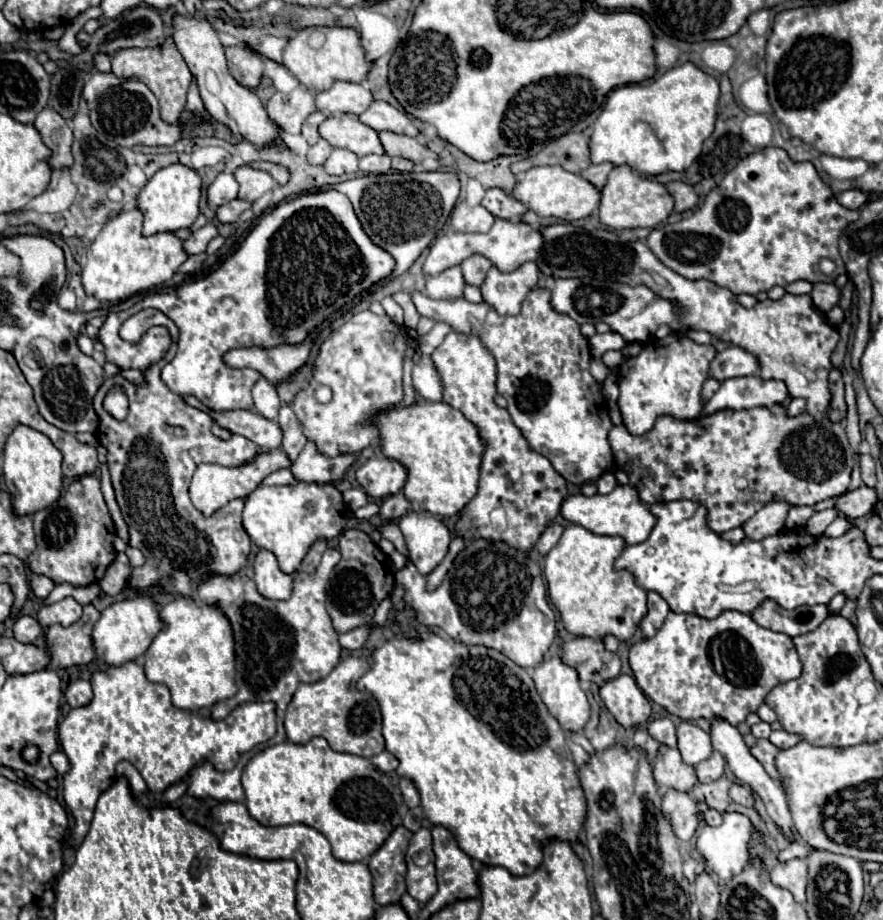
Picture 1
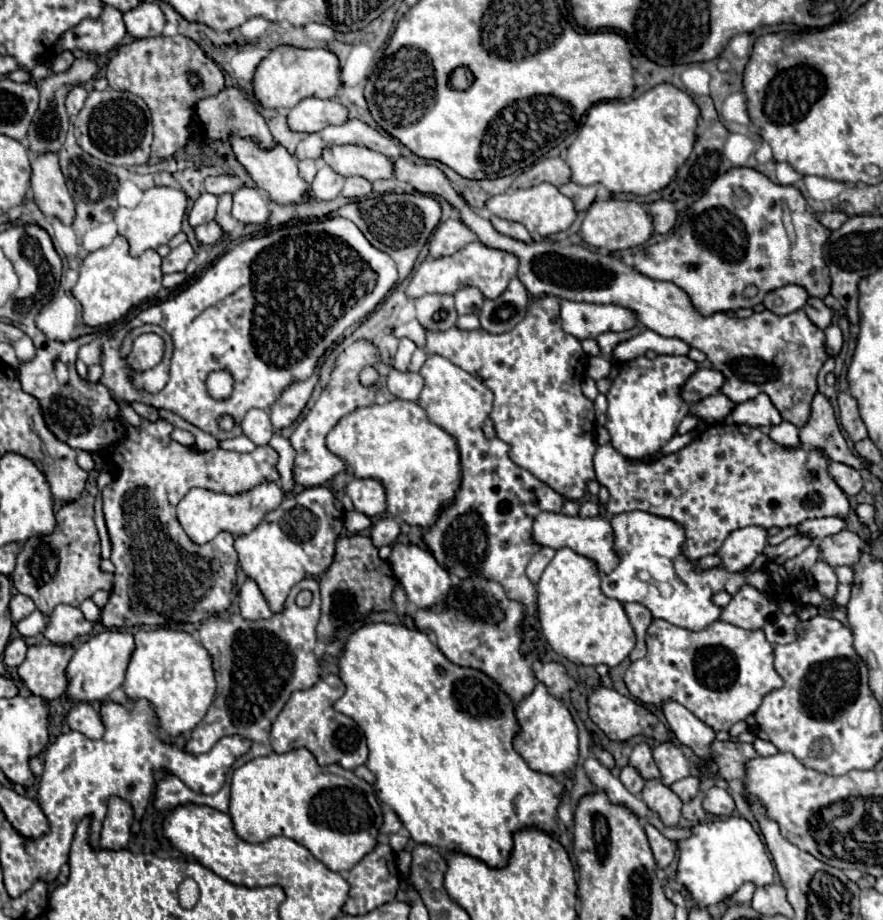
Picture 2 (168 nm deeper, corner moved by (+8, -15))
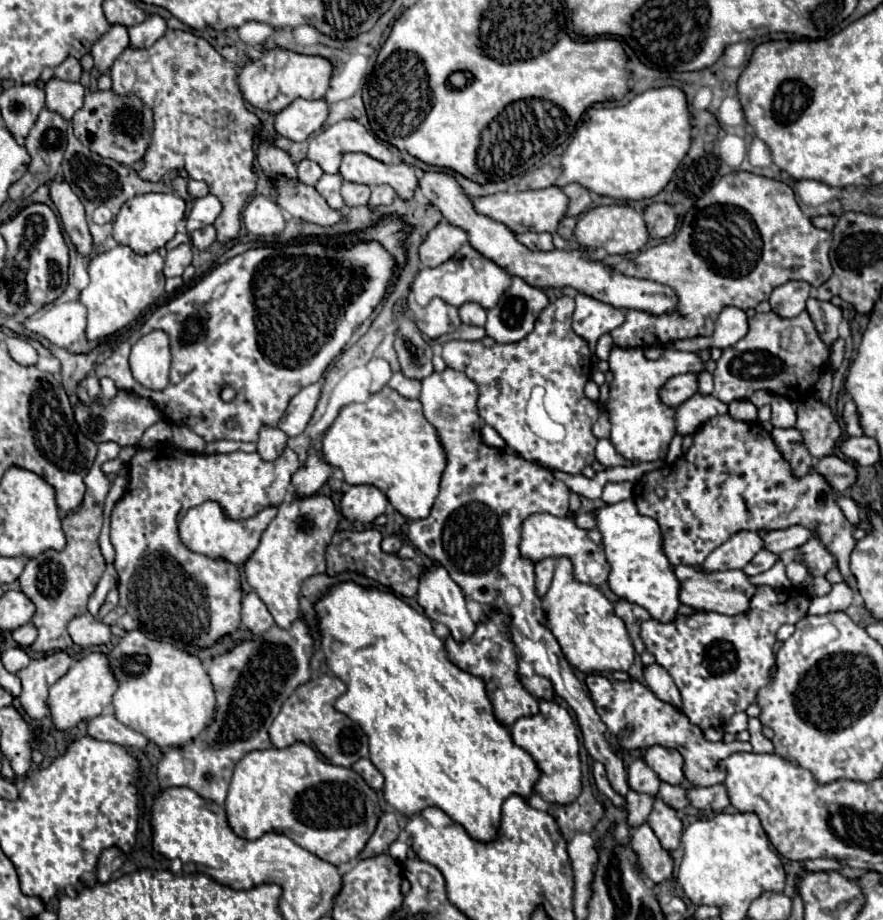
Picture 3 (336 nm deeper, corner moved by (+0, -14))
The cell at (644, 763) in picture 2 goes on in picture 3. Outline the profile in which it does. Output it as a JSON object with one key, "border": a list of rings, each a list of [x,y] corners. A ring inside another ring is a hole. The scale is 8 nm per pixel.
{"border":[[[635,759],[629,765],[627,781],[631,789],[639,793],[649,793],[649,795],[657,795],[661,785],[661,779],[655,775],[655,771],[651,771],[651,767],[647,767],[647,763],[643,763],[643,759]]]}

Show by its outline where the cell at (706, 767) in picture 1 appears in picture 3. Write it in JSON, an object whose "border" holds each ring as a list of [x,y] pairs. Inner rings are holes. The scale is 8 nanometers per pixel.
{"border":[[[661,783],[661,789],[657,793],[659,799],[663,799],[667,805],[671,805],[673,809],[681,811],[689,805],[687,799],[687,789],[683,785],[669,785],[669,783]]]}

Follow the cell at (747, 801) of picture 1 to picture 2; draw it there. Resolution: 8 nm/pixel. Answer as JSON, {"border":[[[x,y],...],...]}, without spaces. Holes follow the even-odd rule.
{"border":[[[713,786],[703,798],[703,810],[713,816],[731,816],[735,812],[735,802],[727,790]]]}

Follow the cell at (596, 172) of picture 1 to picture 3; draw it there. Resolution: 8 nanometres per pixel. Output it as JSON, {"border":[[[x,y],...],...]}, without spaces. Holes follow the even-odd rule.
{"border":[[[569,183],[563,187],[563,193],[569,197],[569,209],[567,209],[567,215],[569,217],[577,217],[581,211],[585,211],[589,205],[591,205],[591,193],[589,189],[585,189],[583,185],[579,183]]]}

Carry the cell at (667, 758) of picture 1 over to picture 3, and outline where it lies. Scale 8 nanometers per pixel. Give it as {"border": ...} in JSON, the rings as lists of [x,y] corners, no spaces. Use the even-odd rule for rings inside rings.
{"border":[[[655,799],[653,811],[651,811],[647,823],[651,825],[651,829],[655,831],[655,835],[659,837],[661,845],[667,851],[673,851],[673,849],[679,847],[683,823],[681,823],[681,819],[677,817],[677,811],[671,805],[667,805],[661,799]]]}

